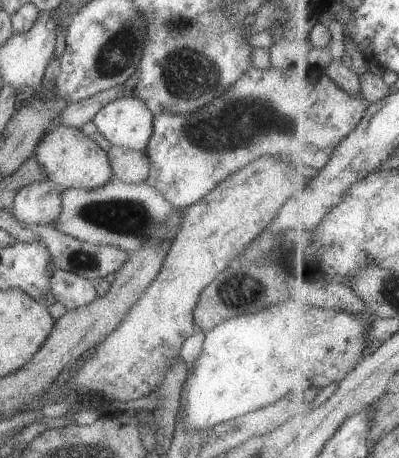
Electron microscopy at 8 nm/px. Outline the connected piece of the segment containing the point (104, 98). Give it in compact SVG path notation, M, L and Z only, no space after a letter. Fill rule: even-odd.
M119 84L77 102L67 103L67 106L61 110L59 118L53 122L53 126L73 126L80 129L85 122L92 120L97 114L97 110L103 108L105 104L109 104L109 102L113 102L113 100L118 98L136 97L135 87L132 86L126 89L122 87L122 84Z

